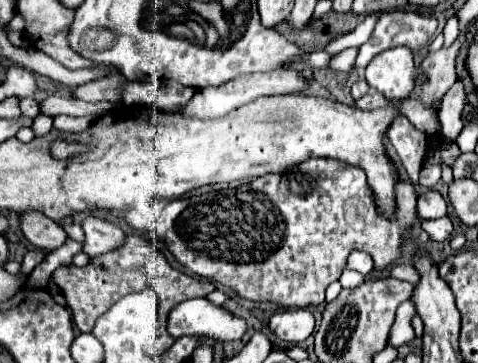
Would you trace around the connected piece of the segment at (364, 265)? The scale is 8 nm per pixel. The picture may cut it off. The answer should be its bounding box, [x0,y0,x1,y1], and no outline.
[345,252,373,276]

